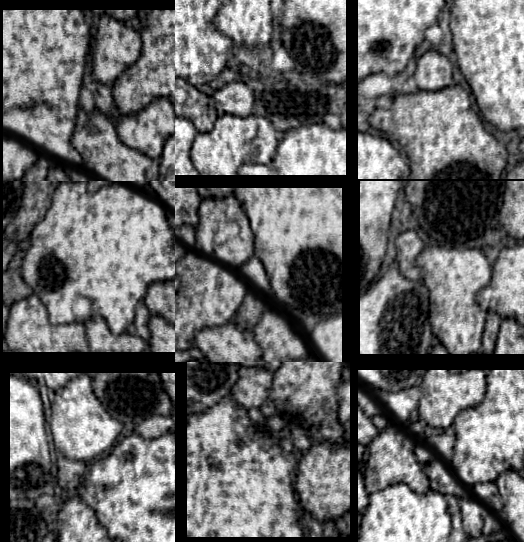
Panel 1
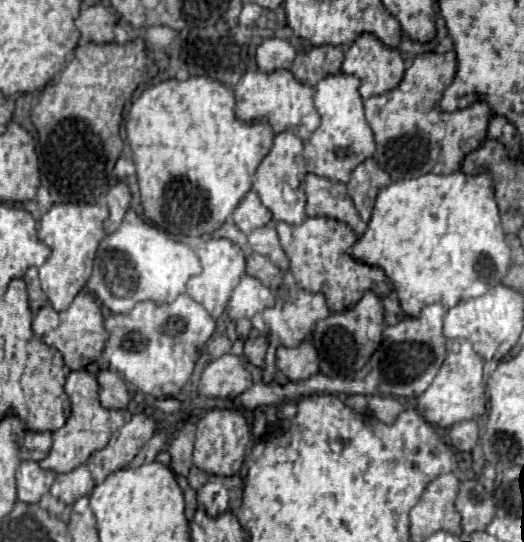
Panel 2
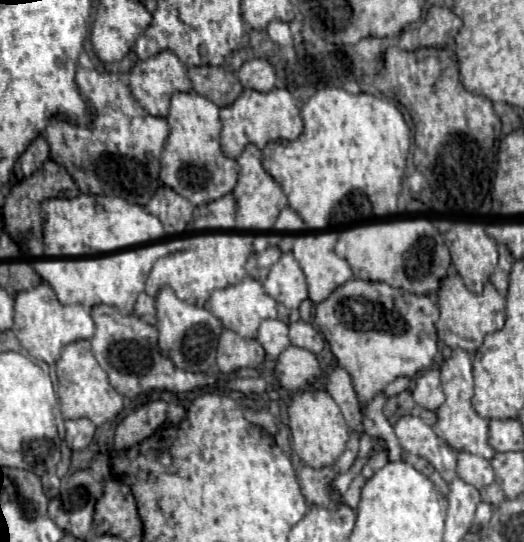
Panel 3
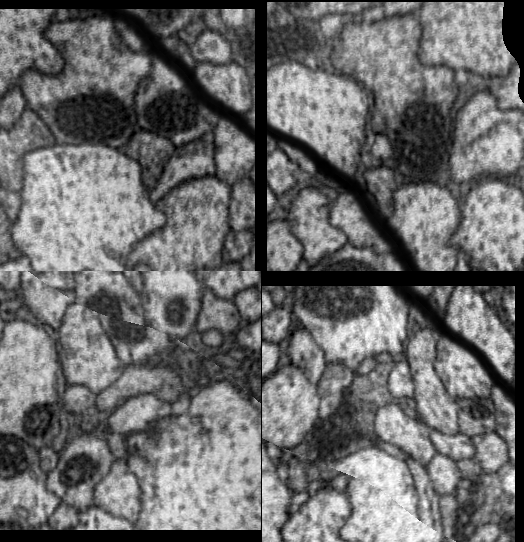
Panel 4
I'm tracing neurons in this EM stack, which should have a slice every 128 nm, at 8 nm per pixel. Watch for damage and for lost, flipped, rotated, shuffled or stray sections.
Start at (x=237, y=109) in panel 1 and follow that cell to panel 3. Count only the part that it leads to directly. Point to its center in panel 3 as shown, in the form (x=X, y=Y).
(x=258, y=73)

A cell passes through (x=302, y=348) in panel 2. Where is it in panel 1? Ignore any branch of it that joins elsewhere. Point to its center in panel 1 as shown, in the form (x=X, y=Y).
(x=254, y=387)

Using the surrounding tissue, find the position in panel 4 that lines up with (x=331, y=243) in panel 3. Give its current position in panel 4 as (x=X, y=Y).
(x=323, y=220)

